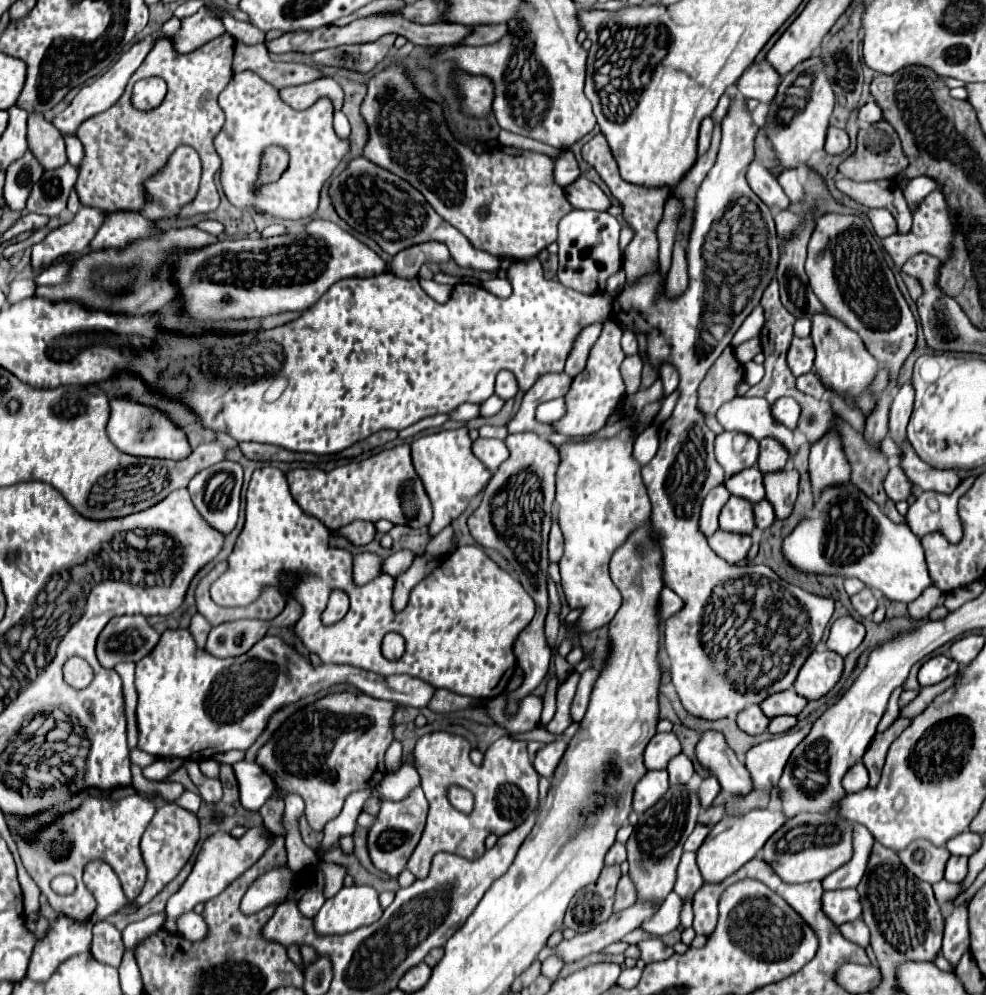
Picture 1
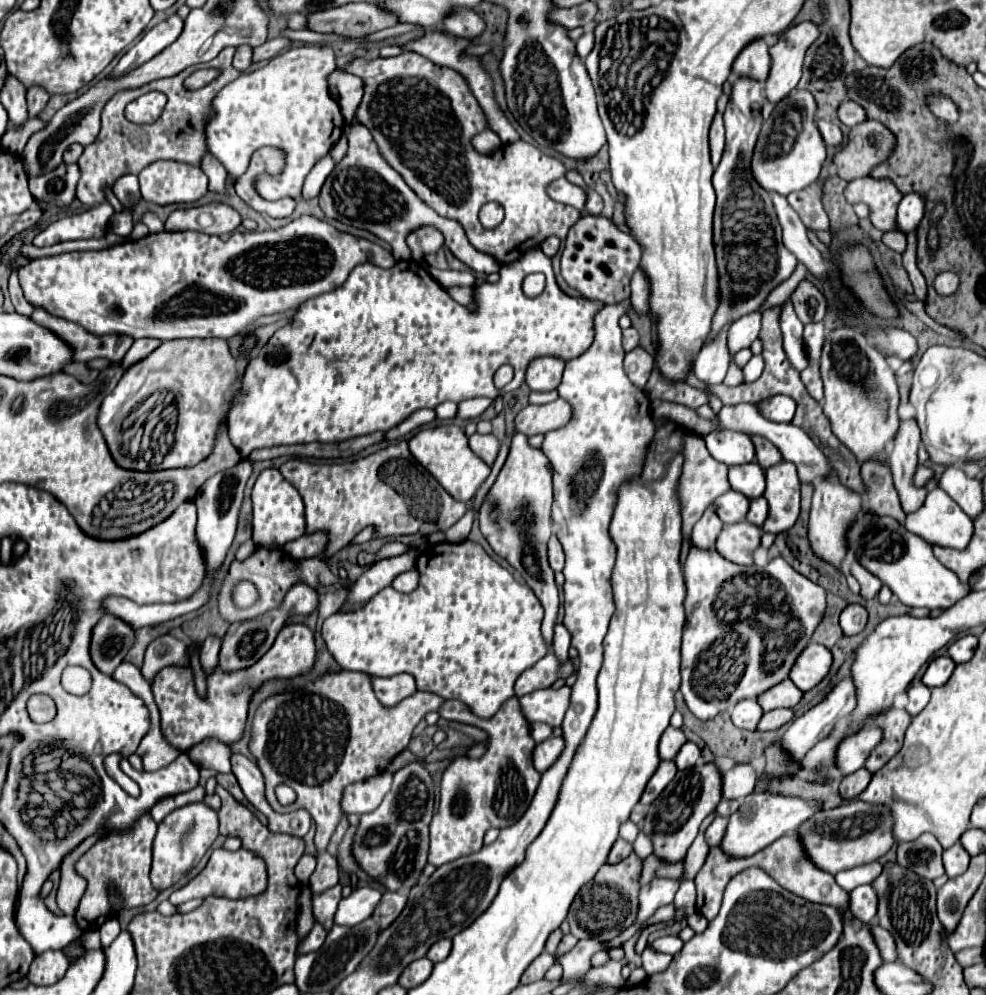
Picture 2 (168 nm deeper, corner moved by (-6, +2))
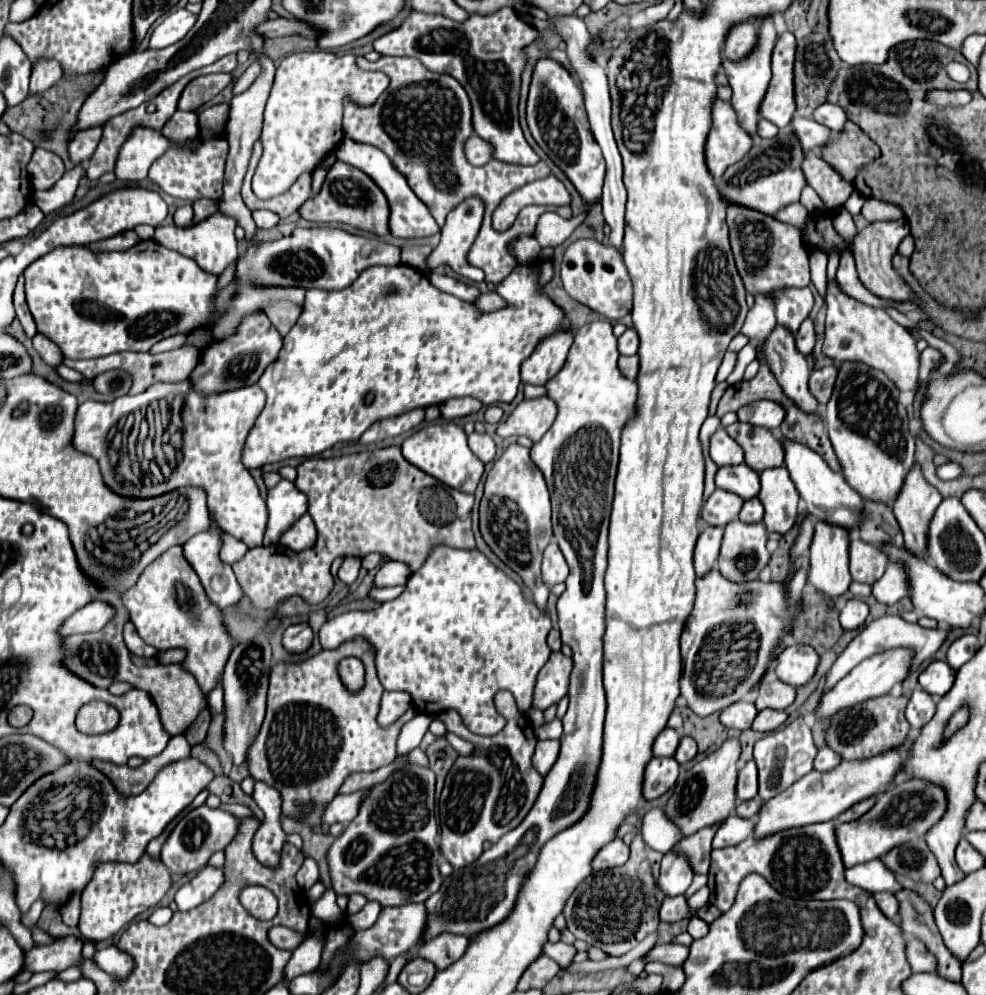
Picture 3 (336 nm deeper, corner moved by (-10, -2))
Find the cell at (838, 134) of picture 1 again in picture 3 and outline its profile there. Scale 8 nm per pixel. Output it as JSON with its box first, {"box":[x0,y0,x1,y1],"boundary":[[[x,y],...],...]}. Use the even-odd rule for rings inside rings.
{"box":[790,117,832,155],"boundary":[[[794,117],[790,127],[796,131],[794,135],[800,139],[800,145],[804,151],[812,149],[816,155],[820,155],[820,149],[822,145],[832,137],[830,135],[830,129],[826,129],[824,125],[818,125],[816,121],[812,119],[800,119],[800,117]]]}

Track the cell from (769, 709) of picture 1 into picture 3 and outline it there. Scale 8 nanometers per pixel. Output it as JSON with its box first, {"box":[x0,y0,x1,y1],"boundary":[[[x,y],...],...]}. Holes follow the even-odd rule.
{"box":[754,679,796,709],"boundary":[[[774,679],[774,681],[768,681],[768,683],[762,683],[760,689],[758,689],[758,697],[754,701],[756,709],[786,709],[788,705],[794,703],[794,697],[796,697],[796,689]]]}

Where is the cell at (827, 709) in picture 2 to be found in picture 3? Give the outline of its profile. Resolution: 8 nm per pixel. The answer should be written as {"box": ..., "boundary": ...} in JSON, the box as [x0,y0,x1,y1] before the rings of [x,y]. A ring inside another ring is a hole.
{"box":[816,647,914,719],"boundary":[[[894,647],[882,653],[876,653],[874,657],[868,657],[866,661],[858,663],[844,679],[838,681],[838,685],[824,695],[820,711],[816,713],[816,719],[830,719],[836,711],[840,711],[842,707],[852,707],[856,703],[862,703],[866,699],[872,697],[880,697],[886,695],[896,683],[902,683],[912,667],[912,659],[914,659],[914,651],[906,649],[906,647]]]}

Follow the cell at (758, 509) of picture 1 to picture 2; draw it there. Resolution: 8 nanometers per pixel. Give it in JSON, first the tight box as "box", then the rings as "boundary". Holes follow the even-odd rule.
{"box":[746,497,768,525],"boundary":[[[758,497],[758,499],[752,499],[750,501],[750,511],[746,515],[746,521],[754,523],[754,525],[762,525],[768,517],[768,505],[766,505],[766,499],[764,497]]]}

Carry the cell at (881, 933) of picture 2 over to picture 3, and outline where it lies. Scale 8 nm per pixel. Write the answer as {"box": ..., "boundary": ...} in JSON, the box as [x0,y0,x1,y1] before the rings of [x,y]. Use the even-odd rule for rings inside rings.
{"box":[906,939,936,973],"boundary":[[[910,939],[906,947],[906,955],[914,973],[936,973],[934,955],[926,949],[926,945],[922,945],[922,941]]]}

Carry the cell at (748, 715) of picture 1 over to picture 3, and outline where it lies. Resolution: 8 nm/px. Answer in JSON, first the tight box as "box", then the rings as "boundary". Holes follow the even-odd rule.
{"box":[720,701,756,729],"boundary":[[[736,701],[734,705],[726,707],[722,713],[720,713],[720,723],[724,727],[730,727],[730,729],[750,729],[754,717],[756,717],[756,707],[750,703],[750,701]]]}

